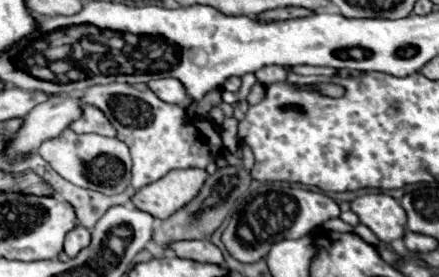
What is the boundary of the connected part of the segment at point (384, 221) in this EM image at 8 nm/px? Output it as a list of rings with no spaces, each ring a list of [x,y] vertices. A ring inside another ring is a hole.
[[[369,193],[351,201],[351,211],[359,217],[363,225],[367,225],[381,243],[391,243],[393,239],[401,239],[405,233],[405,211],[403,207],[389,195]]]

